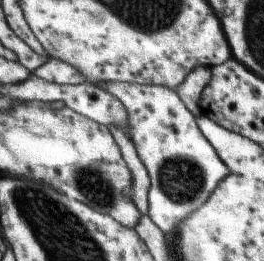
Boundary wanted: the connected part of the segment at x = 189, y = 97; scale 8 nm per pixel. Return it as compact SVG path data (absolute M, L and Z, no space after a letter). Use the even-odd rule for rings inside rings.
M201 65L201 67L193 69L193 71L185 77L185 81L175 89L177 95L181 96L183 103L185 103L189 108L189 111L192 111L193 115L196 117L203 116L200 104L201 96L203 95L203 91L205 91L207 85L209 85L212 77L212 68Z

